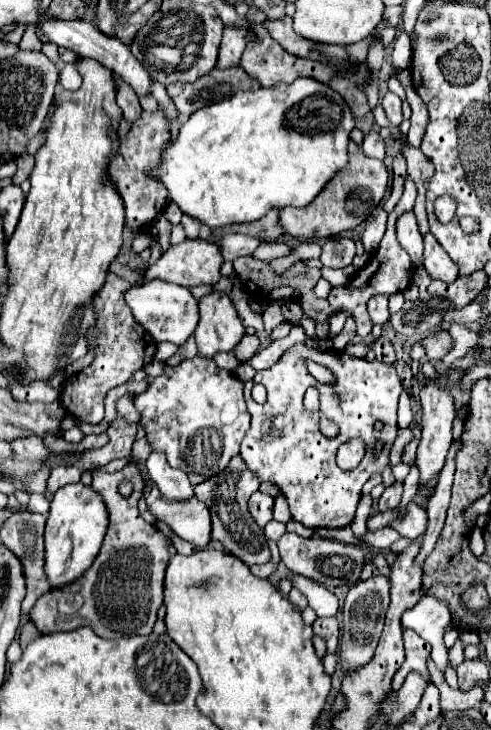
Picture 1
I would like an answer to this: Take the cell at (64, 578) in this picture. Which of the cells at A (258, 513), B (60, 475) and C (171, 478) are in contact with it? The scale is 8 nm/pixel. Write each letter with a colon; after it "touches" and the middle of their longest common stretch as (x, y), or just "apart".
A: apart
B: touches (63, 486)
C: apart

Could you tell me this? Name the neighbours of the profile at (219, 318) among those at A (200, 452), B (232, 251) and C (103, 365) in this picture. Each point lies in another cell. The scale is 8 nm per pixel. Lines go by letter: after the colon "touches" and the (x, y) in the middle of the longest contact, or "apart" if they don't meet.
A: touches (204, 357)
B: apart
C: apart

